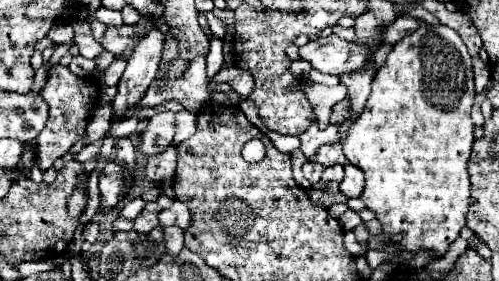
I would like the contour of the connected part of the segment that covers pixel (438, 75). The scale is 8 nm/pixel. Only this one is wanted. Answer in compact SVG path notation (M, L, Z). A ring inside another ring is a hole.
M423 25L413 35L393 45L385 65L377 69L373 91L365 103L363 113L349 127L345 137L340 137L338 126L329 125L321 131L317 127L317 121L313 121L313 125L299 135L301 151L307 159L311 159L320 146L341 143L347 161L365 173L365 189L361 193L361 201L369 211L375 213L375 219L381 223L383 243L395 245L397 249L409 253L423 249L435 253L437 257L443 257L449 245L459 237L459 231L465 227L465 217L471 205L467 161L475 141L473 121L469 117L473 99L475 85L471 57L457 31L437 25L431 27L429 33L429 27Z

